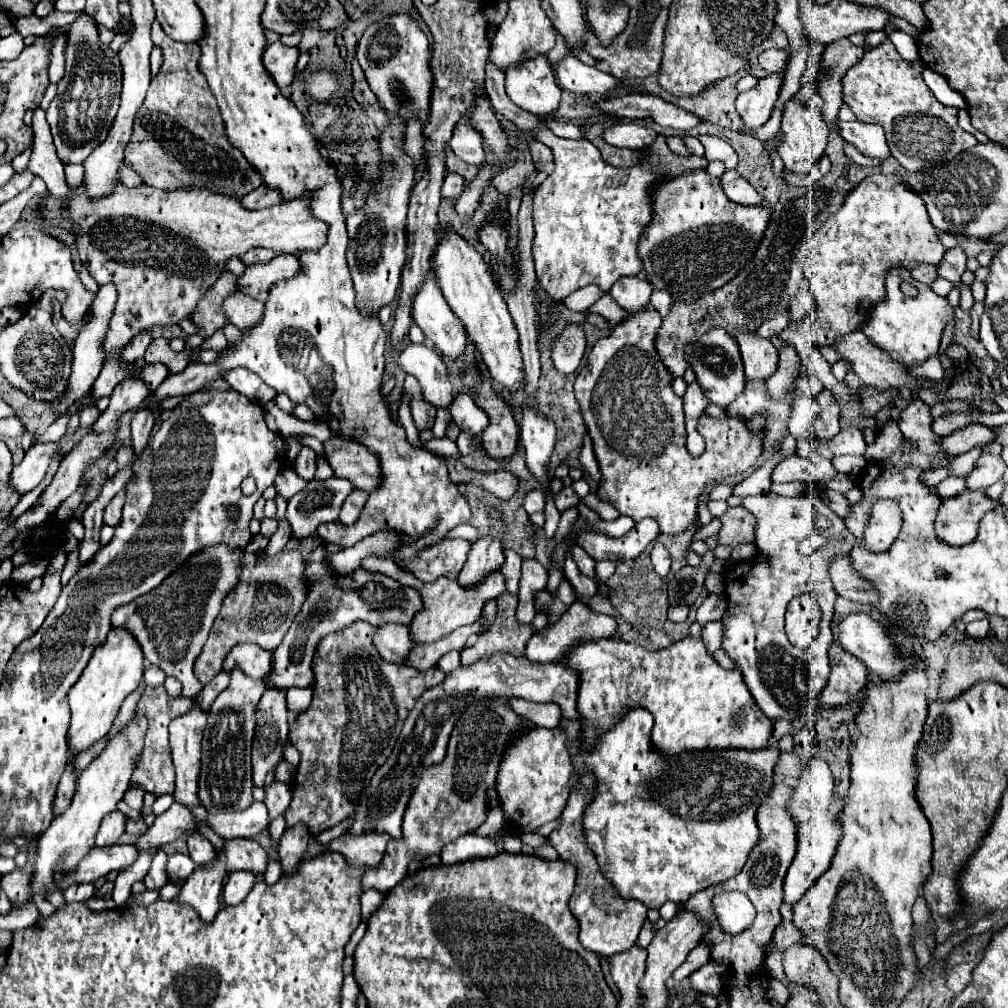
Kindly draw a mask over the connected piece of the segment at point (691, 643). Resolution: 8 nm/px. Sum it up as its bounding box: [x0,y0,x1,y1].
[562,638,772,756]

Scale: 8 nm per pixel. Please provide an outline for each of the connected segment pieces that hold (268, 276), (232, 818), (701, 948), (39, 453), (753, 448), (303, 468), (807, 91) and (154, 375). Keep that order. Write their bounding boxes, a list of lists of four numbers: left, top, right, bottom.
[[238,254,298,302],[208,802,270,838],[672,944,710,982],[10,426,94,494],[574,304,762,534],[294,448,316,480],[794,78,822,108],[140,364,168,390]]

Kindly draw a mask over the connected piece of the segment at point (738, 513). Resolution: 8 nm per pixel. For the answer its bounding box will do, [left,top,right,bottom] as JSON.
[718,506,756,546]

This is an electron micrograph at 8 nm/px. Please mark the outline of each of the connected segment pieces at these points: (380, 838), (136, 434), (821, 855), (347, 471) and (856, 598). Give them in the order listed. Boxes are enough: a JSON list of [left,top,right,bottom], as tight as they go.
[[330,834,390,868],[130,410,156,460],[780,756,842,920],[324,437,380,492],[828,554,878,604]]

